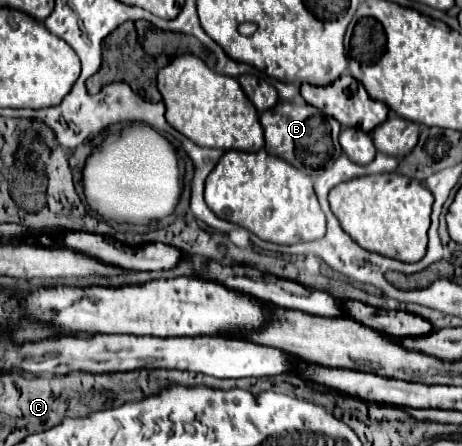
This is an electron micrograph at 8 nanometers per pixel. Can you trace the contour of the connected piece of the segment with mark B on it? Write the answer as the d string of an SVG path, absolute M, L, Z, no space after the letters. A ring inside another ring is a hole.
M300 92L294 101L278 101L272 109L260 113L260 123L264 127L266 153L276 155L300 171L306 171L312 177L318 177L328 161L336 157L336 145L330 137L330 125L324 123L324 115L307 104Z

